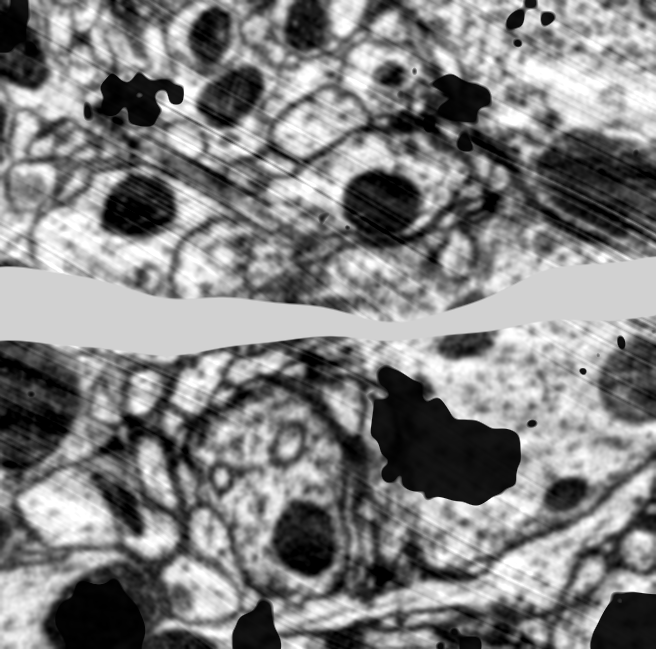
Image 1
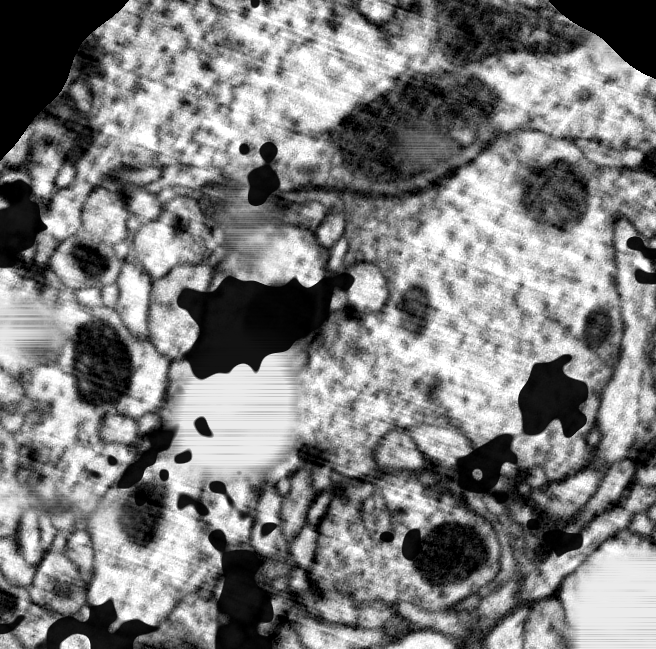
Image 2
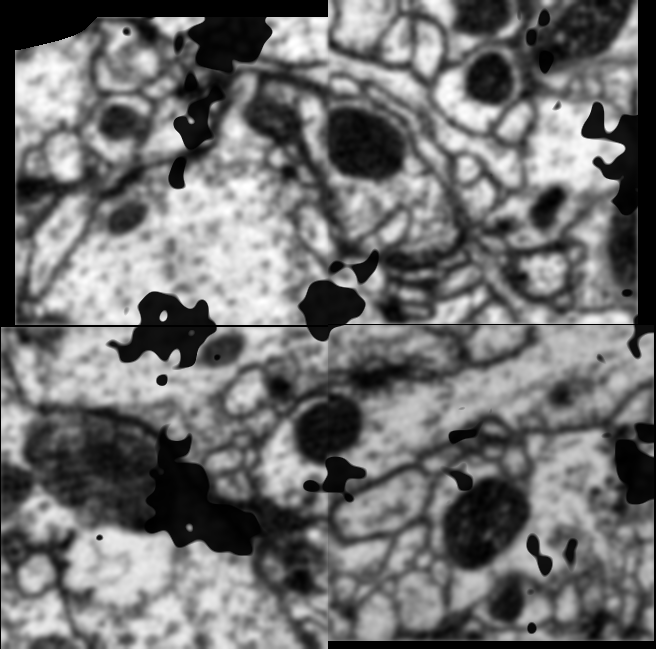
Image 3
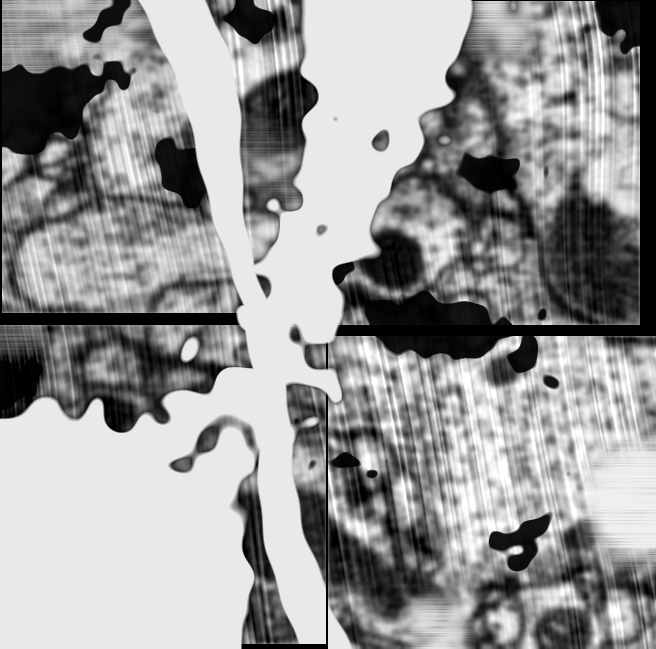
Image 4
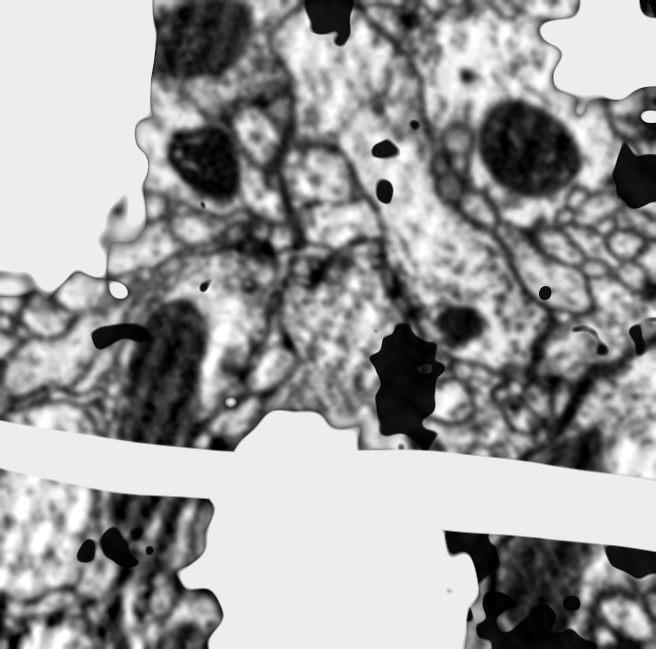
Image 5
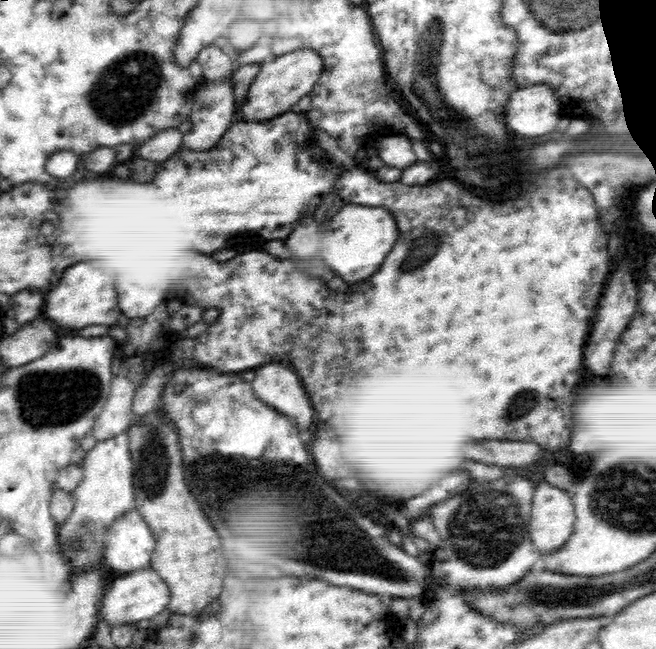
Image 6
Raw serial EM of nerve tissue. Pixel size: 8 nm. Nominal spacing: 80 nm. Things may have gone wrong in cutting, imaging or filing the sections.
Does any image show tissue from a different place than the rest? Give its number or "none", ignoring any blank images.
none

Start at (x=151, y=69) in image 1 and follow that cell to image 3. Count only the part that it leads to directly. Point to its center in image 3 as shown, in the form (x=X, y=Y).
(x=567, y=607)

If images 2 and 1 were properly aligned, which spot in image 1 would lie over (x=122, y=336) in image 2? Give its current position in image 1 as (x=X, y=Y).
(x=267, y=97)

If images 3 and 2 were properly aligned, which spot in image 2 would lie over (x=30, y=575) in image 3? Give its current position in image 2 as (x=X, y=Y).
(x=383, y=2)

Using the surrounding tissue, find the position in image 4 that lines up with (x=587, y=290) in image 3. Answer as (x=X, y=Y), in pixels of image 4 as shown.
(x=74, y=340)

